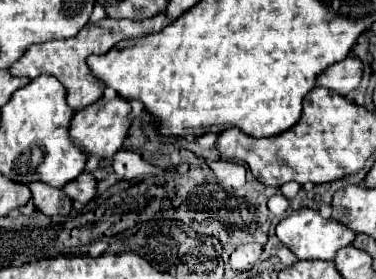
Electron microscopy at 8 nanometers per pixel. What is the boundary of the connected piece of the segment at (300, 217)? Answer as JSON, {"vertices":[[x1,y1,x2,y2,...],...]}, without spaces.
{"vertices":[[299,209,285,217,277,225,277,237,283,245,287,245,297,259,335,259,335,253,347,245,353,243,355,233,349,227,343,227,343,223,337,223,335,219,323,219,315,209]]}

